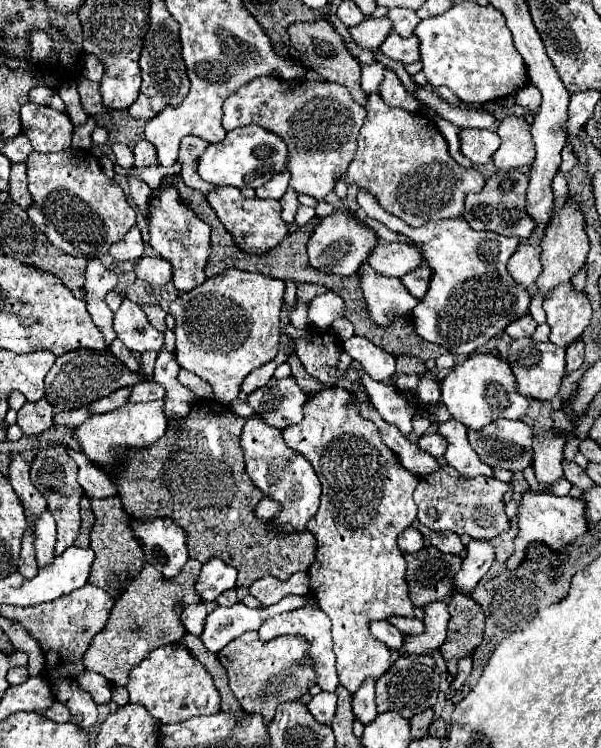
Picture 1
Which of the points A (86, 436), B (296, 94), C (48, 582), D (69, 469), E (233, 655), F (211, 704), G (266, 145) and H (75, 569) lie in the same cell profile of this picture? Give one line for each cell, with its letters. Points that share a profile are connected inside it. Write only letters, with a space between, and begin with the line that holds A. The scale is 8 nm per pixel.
A
B
C H
D
E
F
G

